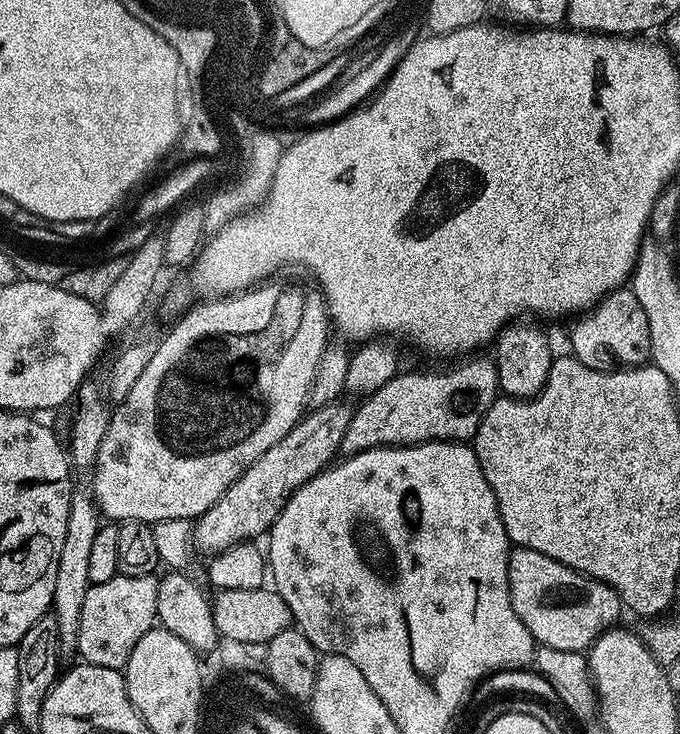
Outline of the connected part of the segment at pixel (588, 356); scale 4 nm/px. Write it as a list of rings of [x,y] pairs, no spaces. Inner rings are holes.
[[[631,287],[617,288],[610,295],[603,296],[587,314],[573,319],[571,324],[572,329],[568,332],[569,338],[572,339],[571,355],[581,360],[586,366],[590,366],[599,372],[610,372],[618,368],[644,366],[649,363],[650,324],[646,318],[646,310],[642,310],[642,302],[638,302],[638,298],[632,293]]]

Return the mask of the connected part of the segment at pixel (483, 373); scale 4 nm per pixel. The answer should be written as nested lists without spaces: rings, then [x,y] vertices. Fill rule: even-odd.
[[[472,354],[467,358],[457,359],[455,362],[449,363],[452,364],[449,368],[420,368],[417,372],[404,372],[404,370],[397,371],[397,374],[394,378],[390,378],[390,382],[386,382],[386,386],[380,387],[379,390],[374,390],[374,394],[370,394],[369,396],[363,397],[355,405],[352,417],[350,418],[350,426],[346,426],[346,434],[342,434],[342,442],[340,443],[340,452],[344,454],[351,454],[354,452],[365,452],[366,450],[370,450],[371,448],[390,448],[393,446],[407,446],[410,444],[425,444],[426,442],[430,442],[431,440],[455,440],[457,442],[468,442],[471,441],[472,436],[478,430],[478,426],[482,422],[482,418],[486,418],[486,410],[490,410],[490,406],[497,400],[498,393],[500,392],[500,383],[498,382],[498,374],[496,373],[496,361],[495,359],[489,358],[488,360],[484,356],[480,356],[484,354]]]

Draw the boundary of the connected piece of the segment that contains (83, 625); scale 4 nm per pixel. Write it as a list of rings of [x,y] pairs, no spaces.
[[[117,574],[110,582],[89,584],[86,598],[82,601],[82,618],[78,618],[78,642],[75,651],[80,652],[79,659],[86,664],[123,669],[134,650],[138,646],[138,638],[157,627],[156,611],[158,610],[159,579],[151,576],[122,576]]]

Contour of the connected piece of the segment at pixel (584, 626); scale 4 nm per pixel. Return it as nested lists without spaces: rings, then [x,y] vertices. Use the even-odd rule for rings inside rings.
[[[513,547],[508,554],[508,593],[514,606],[514,614],[522,618],[522,626],[530,630],[537,645],[562,650],[563,652],[584,652],[592,647],[592,643],[617,623],[622,613],[620,595],[610,586],[598,582],[570,566],[562,566],[562,562],[554,562],[554,558],[546,558],[546,554],[538,554],[538,550]]]

